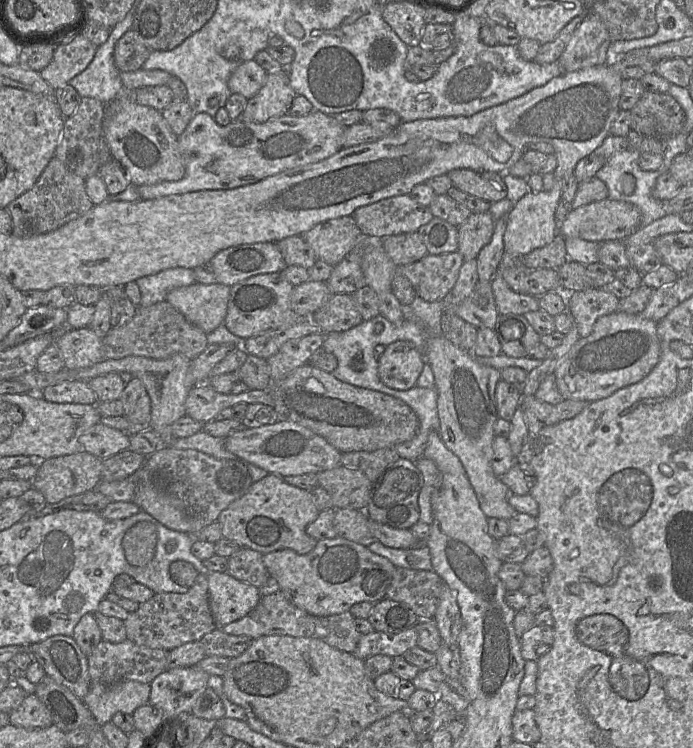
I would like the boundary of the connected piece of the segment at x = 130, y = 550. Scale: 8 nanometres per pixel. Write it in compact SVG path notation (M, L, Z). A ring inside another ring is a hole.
M138 521L126 531L122 539L126 560L136 567L143 567L152 560L156 545L157 529L150 521Z

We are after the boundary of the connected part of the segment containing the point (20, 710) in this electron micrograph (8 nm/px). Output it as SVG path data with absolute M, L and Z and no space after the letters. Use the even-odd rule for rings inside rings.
M35 693L28 694L23 702L10 712L9 723L26 729L42 729L53 724L48 709Z

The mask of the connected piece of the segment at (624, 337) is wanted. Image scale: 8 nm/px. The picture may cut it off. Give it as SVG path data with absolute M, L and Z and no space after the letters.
M616 311L601 316L592 333L580 338L557 365L554 371L557 387L566 400L601 400L644 379L659 362L660 355L657 322L640 314Z

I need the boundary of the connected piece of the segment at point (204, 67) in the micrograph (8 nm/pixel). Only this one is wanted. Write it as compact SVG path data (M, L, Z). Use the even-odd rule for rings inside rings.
M191 36L182 44L170 51L151 51L144 62L143 70L163 70L172 77L182 81L187 90L187 102L194 113L207 113L214 117L217 110L224 107L226 100L232 94L227 81L231 73L239 67L238 60L227 60L221 56L215 47L208 46L207 53L203 51L203 42L199 39L192 46Z

